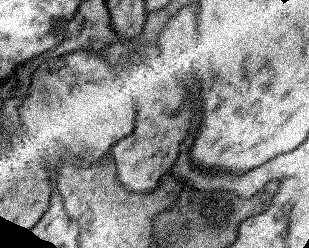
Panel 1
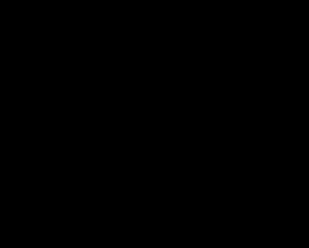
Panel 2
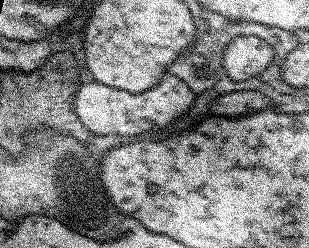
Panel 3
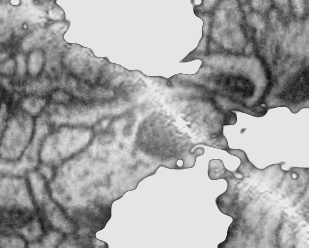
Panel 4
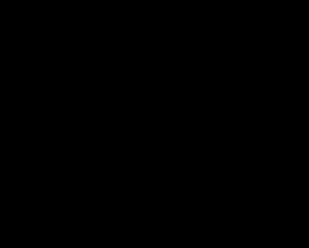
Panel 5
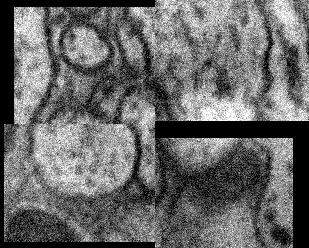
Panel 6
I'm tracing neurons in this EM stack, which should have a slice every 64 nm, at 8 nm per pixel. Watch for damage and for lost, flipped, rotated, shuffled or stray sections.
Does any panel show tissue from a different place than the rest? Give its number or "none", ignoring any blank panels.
4

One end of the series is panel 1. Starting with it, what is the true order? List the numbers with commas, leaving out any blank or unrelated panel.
1, 3, 6

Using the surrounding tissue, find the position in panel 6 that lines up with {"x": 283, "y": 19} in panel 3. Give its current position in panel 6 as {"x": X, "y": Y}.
{"x": 38, "y": 18}

